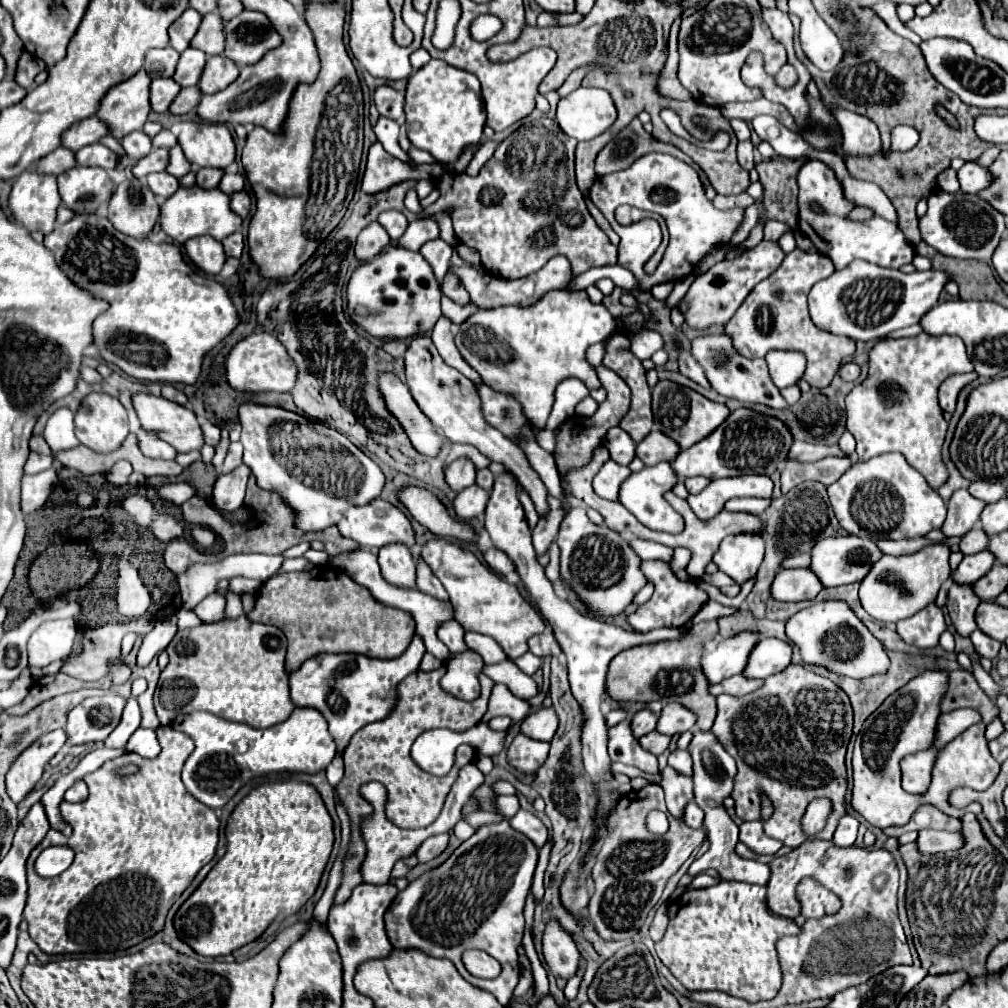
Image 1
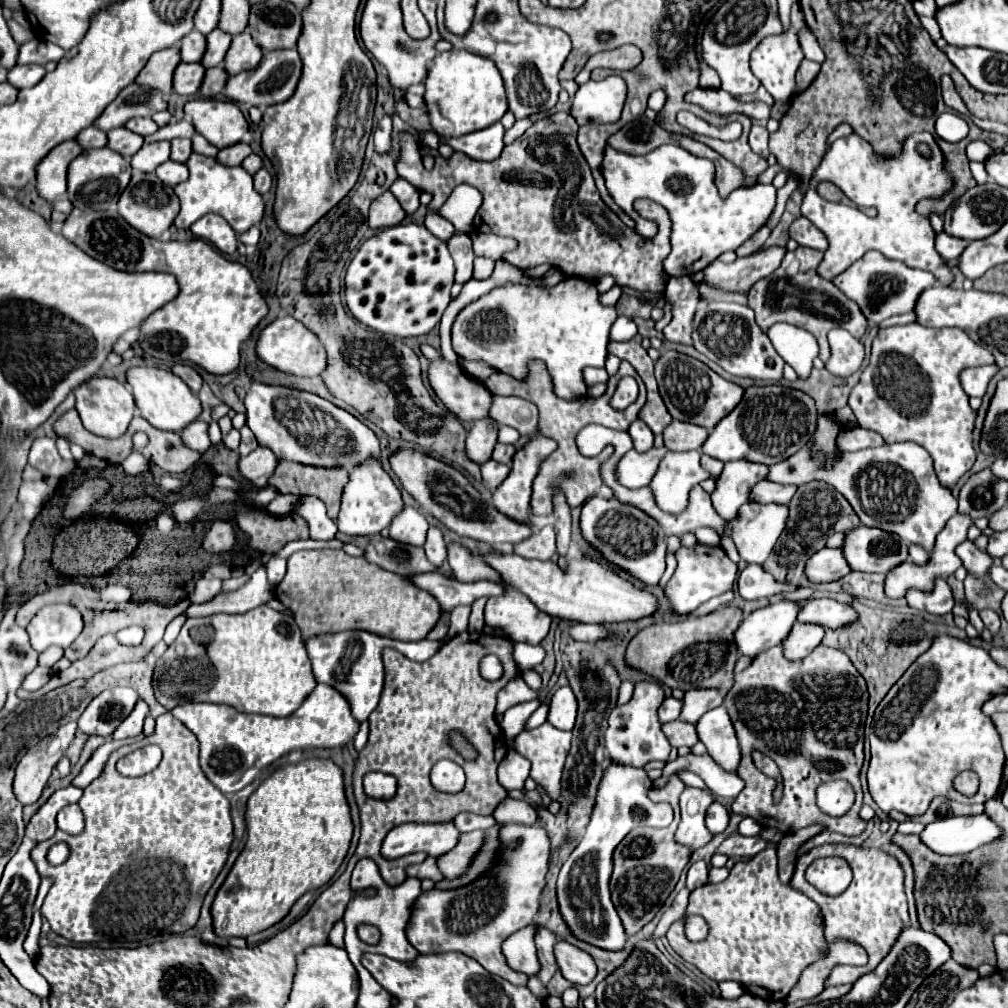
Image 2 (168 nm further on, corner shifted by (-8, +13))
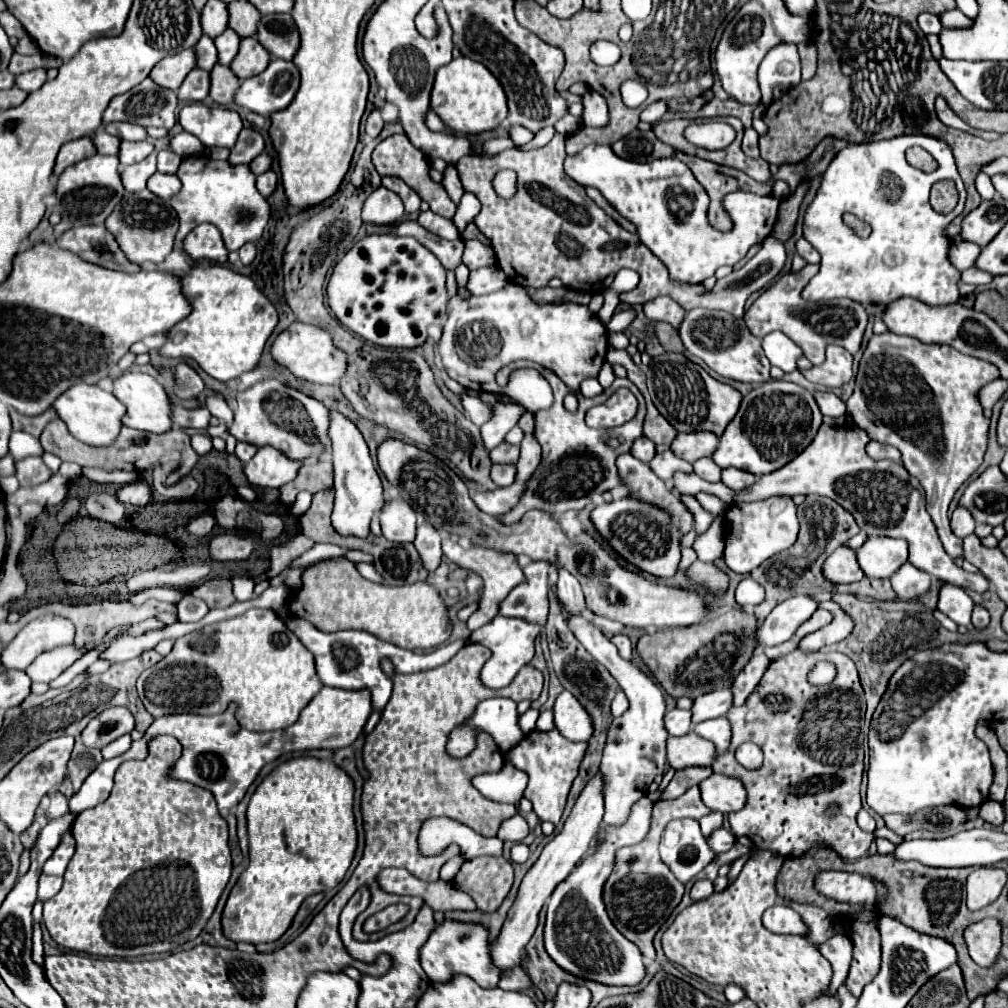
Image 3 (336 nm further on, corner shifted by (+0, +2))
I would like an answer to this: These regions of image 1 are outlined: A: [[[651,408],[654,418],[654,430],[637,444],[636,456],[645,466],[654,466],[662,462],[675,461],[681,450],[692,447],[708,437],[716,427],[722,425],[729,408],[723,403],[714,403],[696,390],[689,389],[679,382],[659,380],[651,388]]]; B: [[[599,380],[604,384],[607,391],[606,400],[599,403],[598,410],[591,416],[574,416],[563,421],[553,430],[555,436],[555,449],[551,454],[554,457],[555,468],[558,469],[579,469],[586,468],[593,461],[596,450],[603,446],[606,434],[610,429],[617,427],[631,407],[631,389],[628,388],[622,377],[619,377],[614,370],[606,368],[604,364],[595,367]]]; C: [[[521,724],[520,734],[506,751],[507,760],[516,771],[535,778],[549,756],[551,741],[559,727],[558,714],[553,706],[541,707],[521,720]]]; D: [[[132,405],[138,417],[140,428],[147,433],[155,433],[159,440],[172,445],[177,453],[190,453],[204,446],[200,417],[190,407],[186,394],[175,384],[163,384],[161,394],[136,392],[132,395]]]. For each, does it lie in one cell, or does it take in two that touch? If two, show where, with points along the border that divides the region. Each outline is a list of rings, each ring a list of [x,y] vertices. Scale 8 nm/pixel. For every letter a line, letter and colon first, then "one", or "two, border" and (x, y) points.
A: two, border (654, 429), (659, 429), (670, 436), (681, 449)
B: one
C: two, border (521, 732), (531, 738), (550, 742)
D: two, border (161, 394), (168, 399), (188, 405)

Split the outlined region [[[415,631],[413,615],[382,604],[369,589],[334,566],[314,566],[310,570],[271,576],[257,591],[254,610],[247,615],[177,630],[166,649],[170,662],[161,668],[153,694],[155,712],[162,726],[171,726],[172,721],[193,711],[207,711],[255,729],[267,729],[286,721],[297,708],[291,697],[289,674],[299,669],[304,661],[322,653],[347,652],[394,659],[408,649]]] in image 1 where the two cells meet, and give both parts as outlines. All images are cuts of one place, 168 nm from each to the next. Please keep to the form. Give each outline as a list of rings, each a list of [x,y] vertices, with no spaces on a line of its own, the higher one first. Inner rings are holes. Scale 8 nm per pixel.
[[[331,565],[271,576],[257,591],[254,610],[247,616],[251,621],[274,625],[286,635],[285,667],[288,674],[299,669],[304,661],[322,653],[358,653],[377,659],[400,657],[410,646],[416,631],[416,620],[408,611],[382,604],[351,575]]]
[[[247,615],[226,618],[218,623],[202,623],[192,629],[177,630],[166,651],[170,662],[161,668],[153,694],[155,712],[162,726],[171,726],[172,721],[193,711],[207,711],[255,729],[267,729],[286,721],[297,708],[292,701],[285,667],[287,637],[274,625],[251,621]]]

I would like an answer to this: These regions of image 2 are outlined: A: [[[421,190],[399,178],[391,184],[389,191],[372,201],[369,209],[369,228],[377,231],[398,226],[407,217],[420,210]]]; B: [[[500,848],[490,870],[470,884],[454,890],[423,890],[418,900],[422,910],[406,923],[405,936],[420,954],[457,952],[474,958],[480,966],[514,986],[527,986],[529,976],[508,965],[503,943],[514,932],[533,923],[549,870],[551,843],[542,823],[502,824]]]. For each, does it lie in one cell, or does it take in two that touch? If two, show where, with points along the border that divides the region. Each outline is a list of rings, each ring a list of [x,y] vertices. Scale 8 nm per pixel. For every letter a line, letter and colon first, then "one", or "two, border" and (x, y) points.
A: two, border (389, 190), (398, 203), (406, 215)
B: one

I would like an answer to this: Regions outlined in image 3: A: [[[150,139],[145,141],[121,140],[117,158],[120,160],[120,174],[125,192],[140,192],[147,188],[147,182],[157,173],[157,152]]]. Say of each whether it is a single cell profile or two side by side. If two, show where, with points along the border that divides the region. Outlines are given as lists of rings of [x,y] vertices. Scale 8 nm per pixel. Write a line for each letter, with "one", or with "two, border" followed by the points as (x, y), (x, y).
A: two, border (155, 151), (152, 151), (137, 162), (121, 167)

